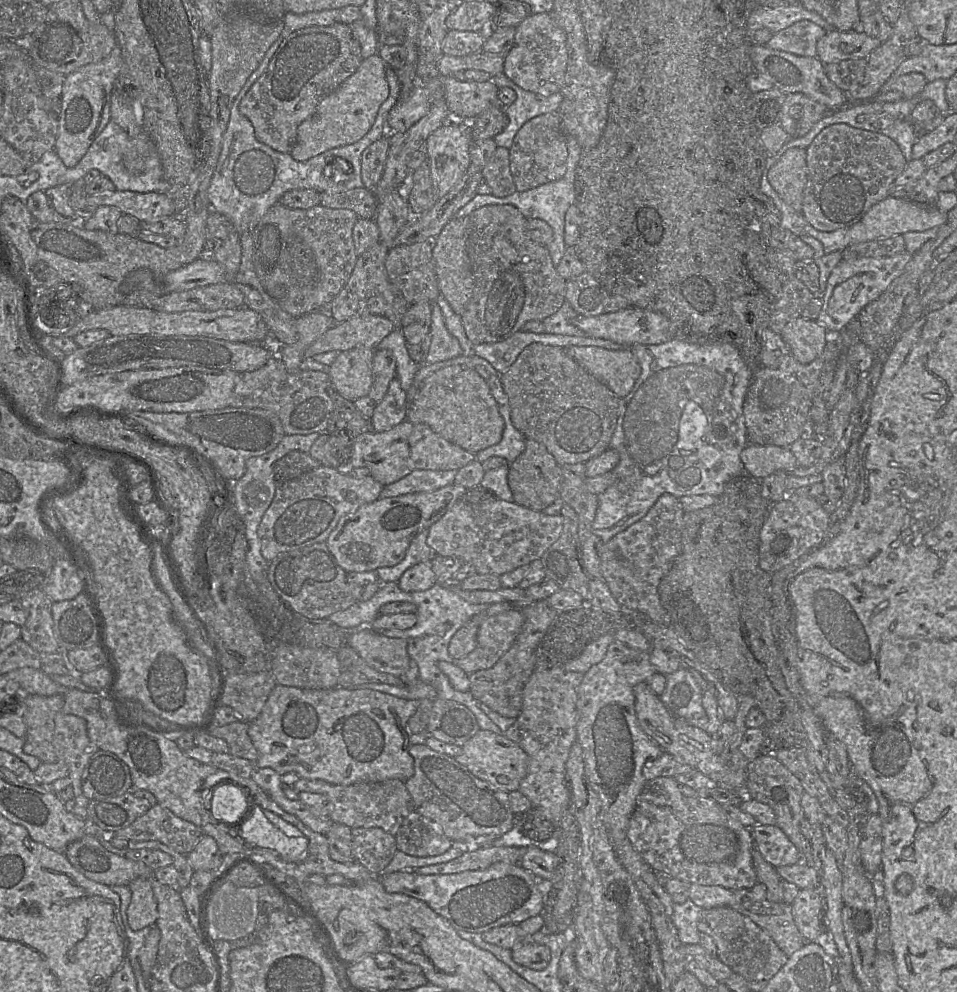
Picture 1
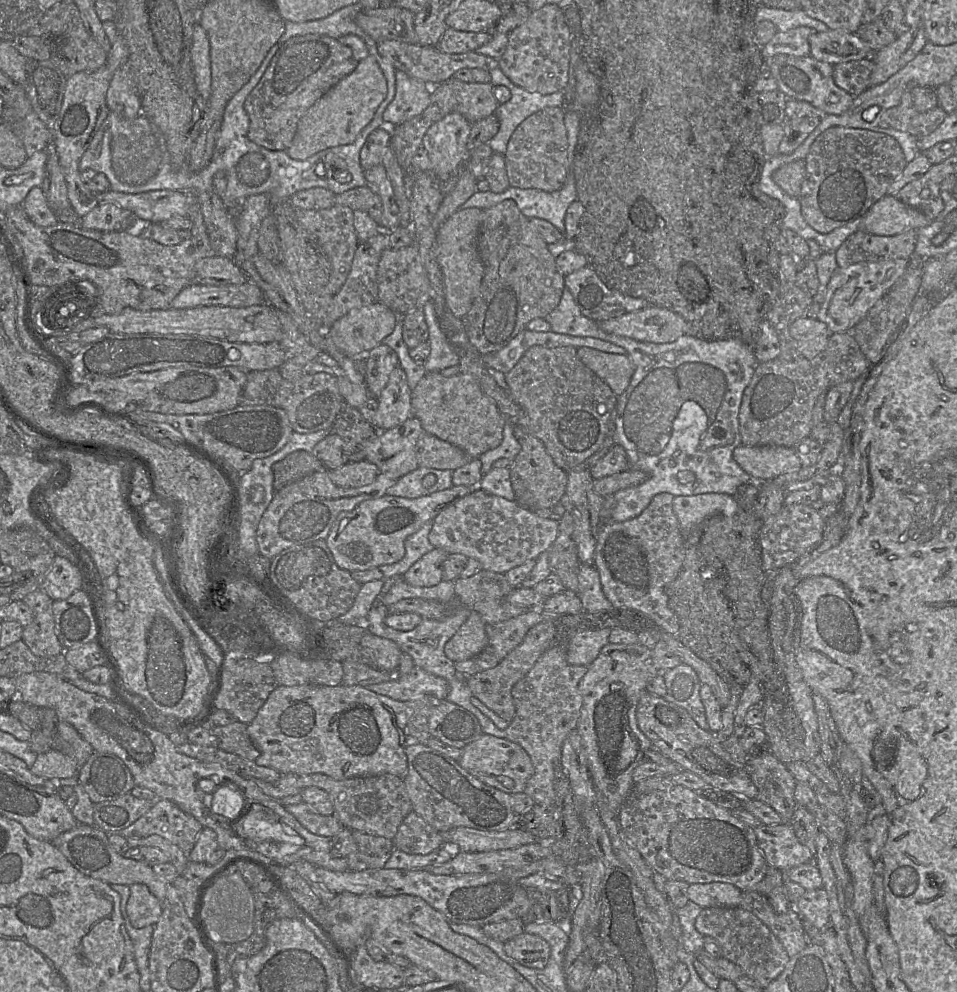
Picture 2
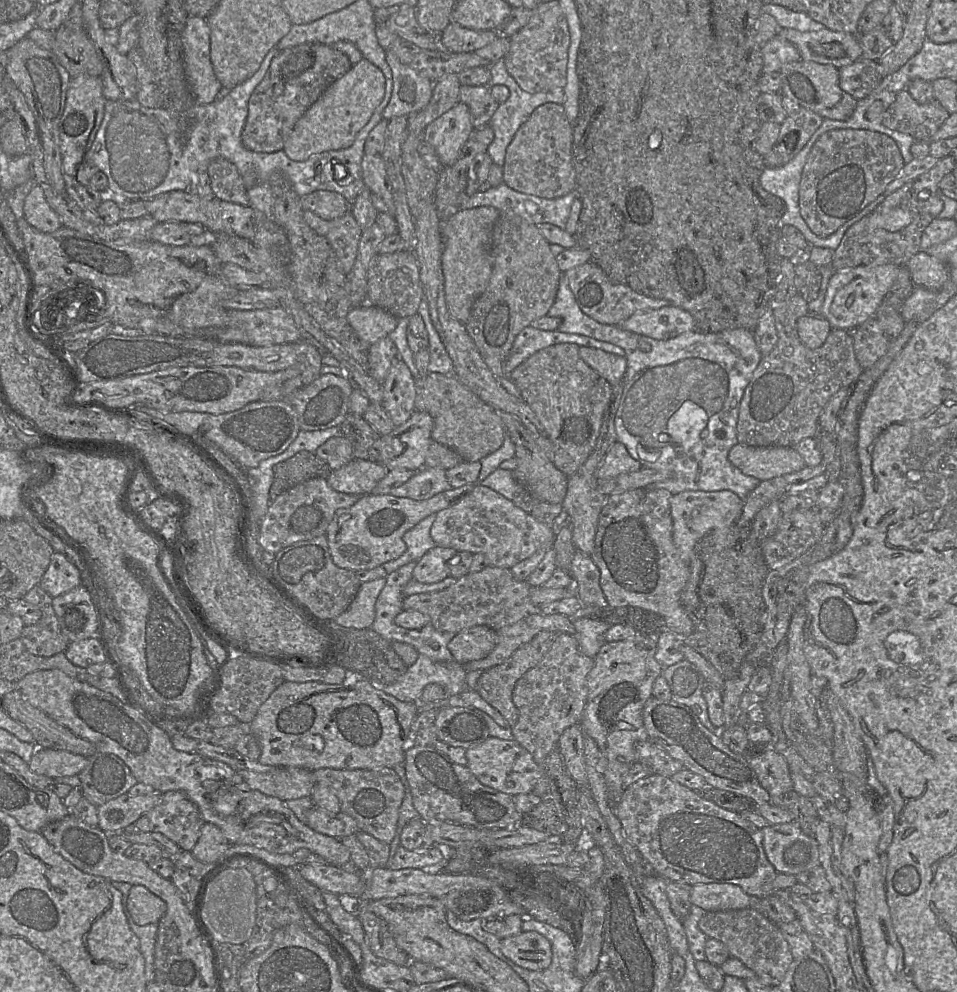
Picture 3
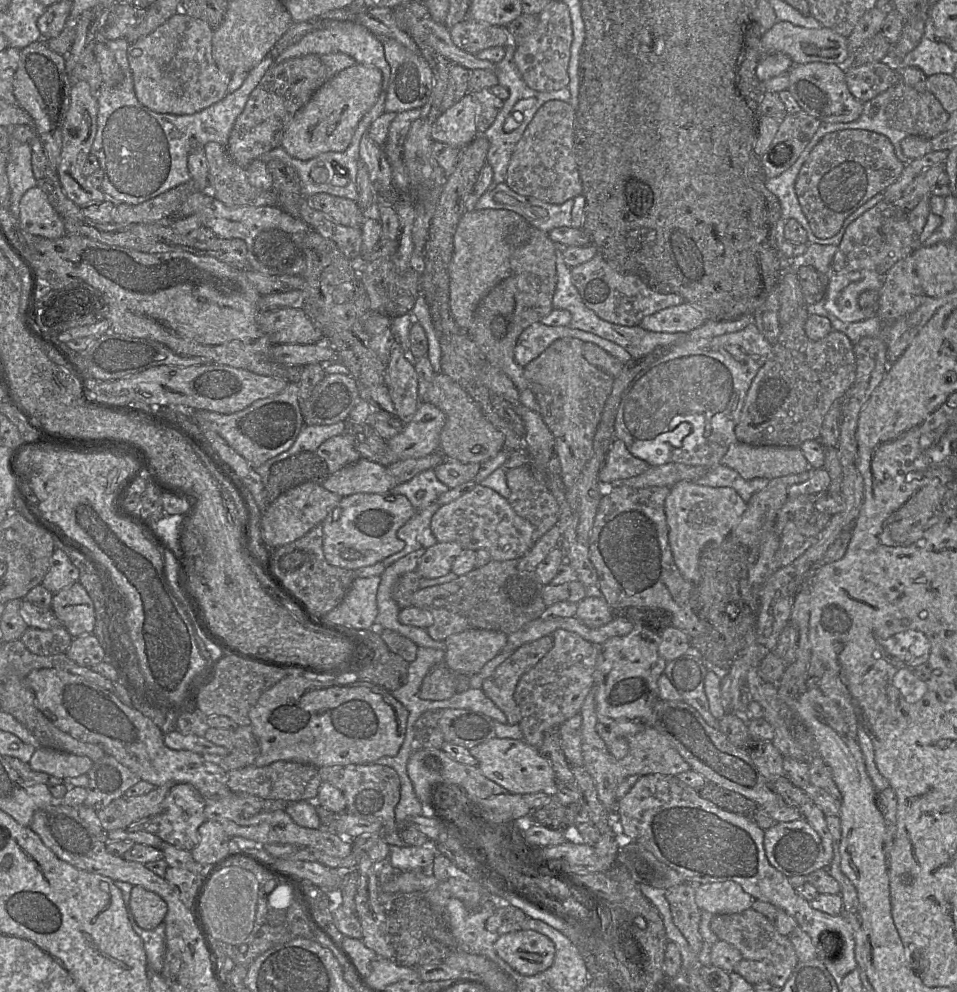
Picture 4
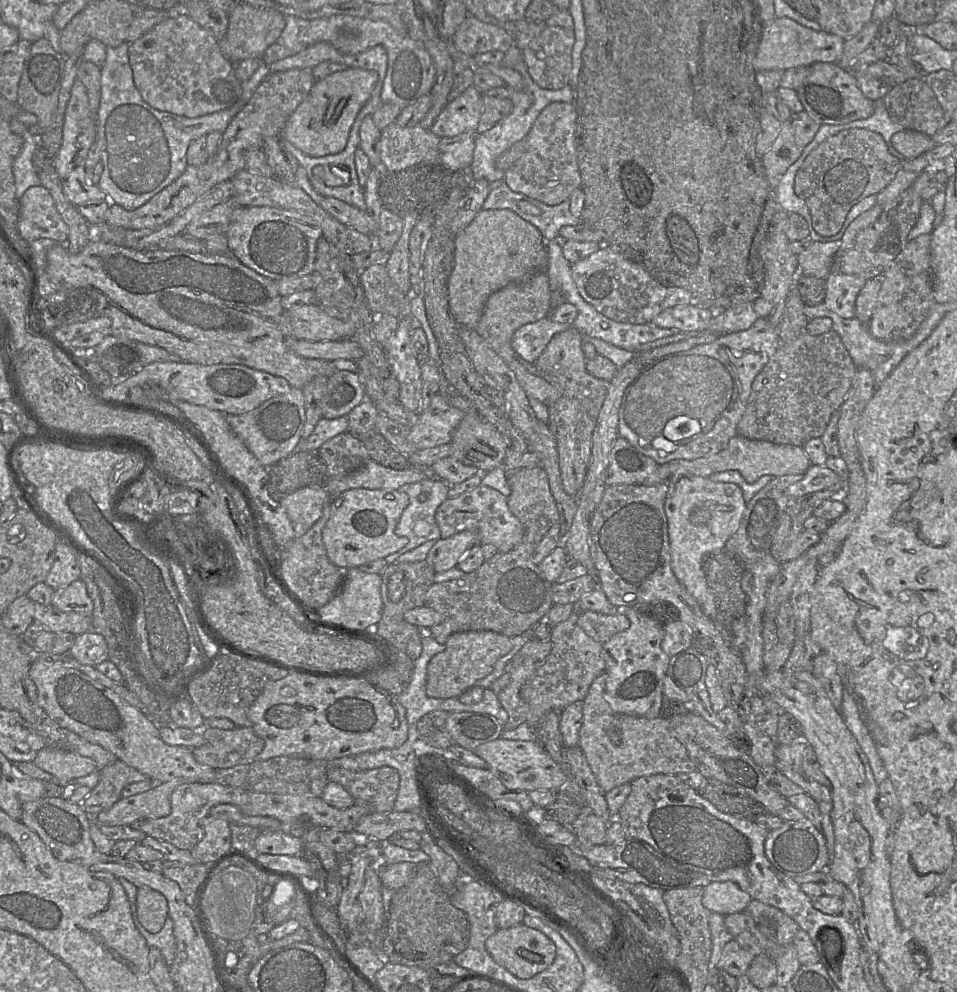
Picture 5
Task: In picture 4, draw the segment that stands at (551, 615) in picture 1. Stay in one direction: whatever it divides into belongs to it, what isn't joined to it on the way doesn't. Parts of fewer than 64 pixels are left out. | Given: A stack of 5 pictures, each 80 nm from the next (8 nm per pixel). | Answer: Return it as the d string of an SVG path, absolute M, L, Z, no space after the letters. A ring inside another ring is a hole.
M550 635L523 644L483 681L481 689L505 714L509 725L519 724L522 718L520 707L514 699L520 678L534 667L552 646L553 638Z

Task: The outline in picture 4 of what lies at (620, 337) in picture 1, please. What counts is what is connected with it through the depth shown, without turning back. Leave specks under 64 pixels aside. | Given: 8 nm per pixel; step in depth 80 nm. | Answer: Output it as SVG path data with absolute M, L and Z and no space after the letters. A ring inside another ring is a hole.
M687 302L645 316L638 324L651 332L688 333L705 323L702 313Z

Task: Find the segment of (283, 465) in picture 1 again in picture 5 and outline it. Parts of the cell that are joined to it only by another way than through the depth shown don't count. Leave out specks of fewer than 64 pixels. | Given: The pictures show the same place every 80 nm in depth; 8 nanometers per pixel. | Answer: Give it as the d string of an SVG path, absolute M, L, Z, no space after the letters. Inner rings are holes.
M300 451L271 465L268 492L272 499L280 502L303 487L325 488L328 478L327 466L318 451Z

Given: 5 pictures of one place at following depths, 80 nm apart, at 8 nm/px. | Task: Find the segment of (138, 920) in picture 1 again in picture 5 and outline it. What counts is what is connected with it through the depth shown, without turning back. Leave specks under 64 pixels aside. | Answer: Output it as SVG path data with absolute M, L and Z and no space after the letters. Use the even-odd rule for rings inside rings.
M148 886L137 888L136 912L140 924L148 932L159 932L168 917L168 902L158 891Z

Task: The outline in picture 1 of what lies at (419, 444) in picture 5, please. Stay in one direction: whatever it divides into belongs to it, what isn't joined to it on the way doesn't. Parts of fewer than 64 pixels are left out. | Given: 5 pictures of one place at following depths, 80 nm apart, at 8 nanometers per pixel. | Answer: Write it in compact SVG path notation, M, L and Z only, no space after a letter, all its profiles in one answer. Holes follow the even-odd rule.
M408 419L384 432L368 431L361 434L355 441L353 454L349 461L341 463L337 470L349 474L355 468L365 467L370 475L383 486L396 482L408 475L411 469L409 436L414 424Z

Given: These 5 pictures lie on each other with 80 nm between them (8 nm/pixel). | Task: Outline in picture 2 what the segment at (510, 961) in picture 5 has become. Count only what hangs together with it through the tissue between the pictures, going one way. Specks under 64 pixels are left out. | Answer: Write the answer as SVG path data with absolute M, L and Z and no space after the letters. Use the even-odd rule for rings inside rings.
M526 933L505 942L504 951L513 960L532 969L545 968L551 955L550 945L544 939Z

